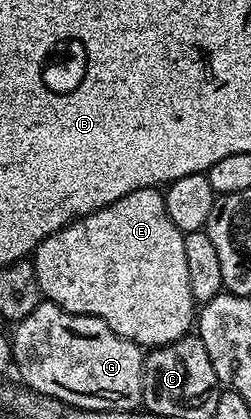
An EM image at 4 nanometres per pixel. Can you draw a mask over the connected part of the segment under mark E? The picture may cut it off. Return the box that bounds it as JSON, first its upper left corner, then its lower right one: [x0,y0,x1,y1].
[33,188,197,348]

